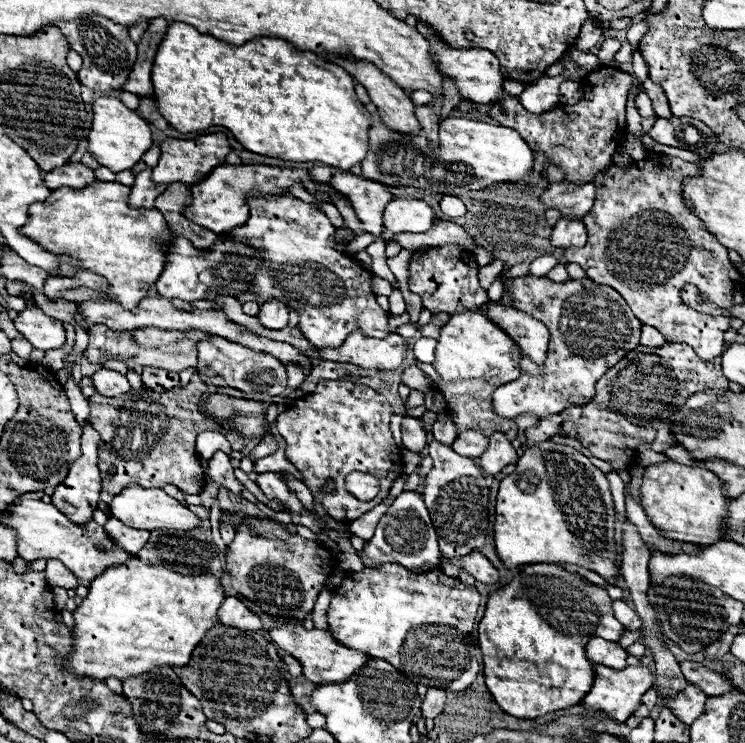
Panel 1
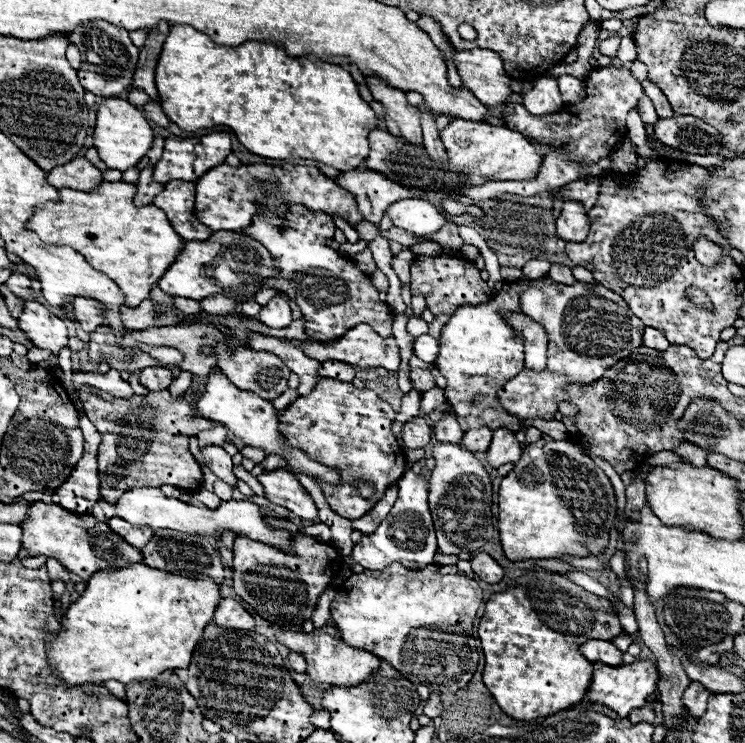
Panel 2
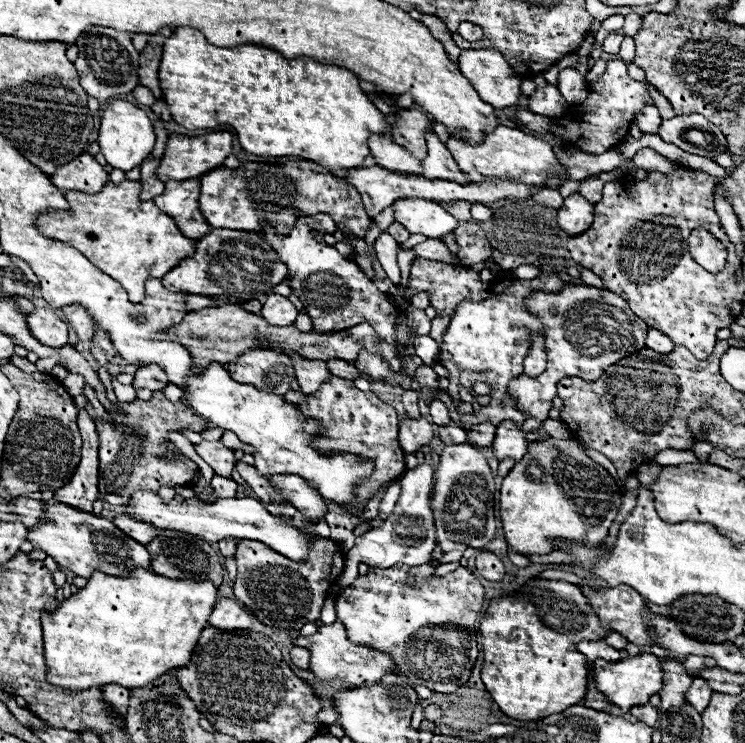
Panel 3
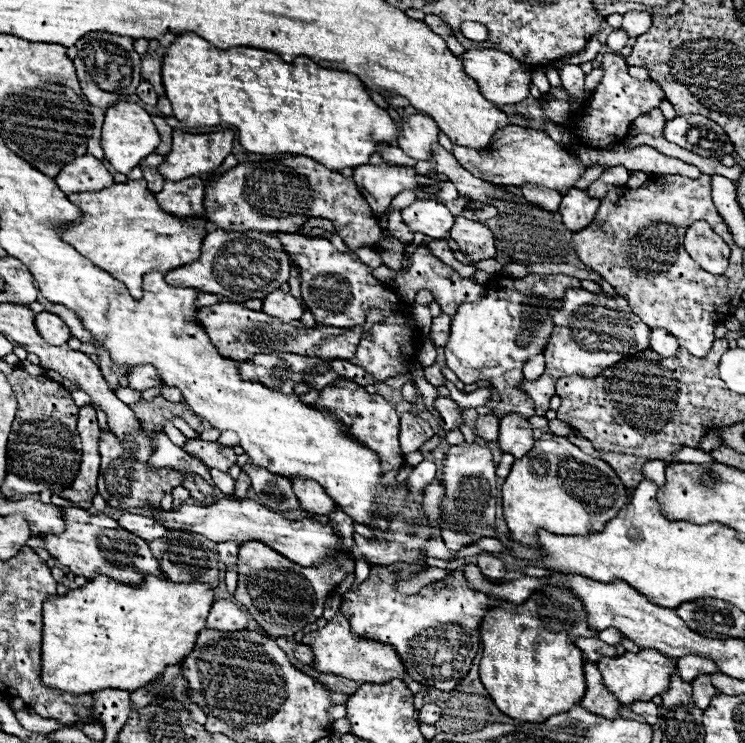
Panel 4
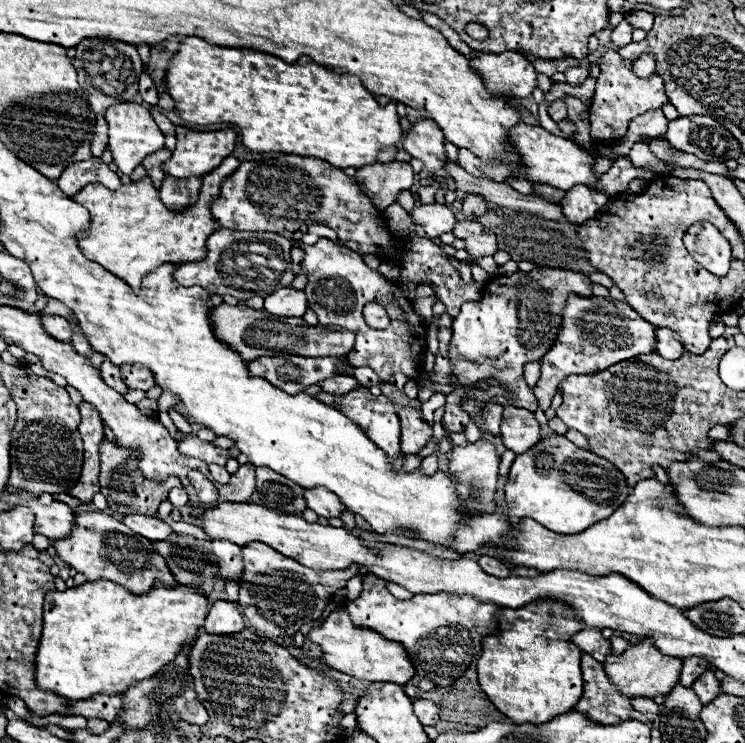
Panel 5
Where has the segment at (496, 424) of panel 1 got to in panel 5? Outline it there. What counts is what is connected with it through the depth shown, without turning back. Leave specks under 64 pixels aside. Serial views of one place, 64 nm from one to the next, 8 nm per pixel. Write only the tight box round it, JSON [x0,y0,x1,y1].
[448,268,592,412]

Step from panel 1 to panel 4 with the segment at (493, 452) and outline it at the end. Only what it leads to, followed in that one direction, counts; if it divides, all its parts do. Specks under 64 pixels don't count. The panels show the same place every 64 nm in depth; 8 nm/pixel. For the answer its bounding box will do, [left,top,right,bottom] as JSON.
[498,414,534,458]

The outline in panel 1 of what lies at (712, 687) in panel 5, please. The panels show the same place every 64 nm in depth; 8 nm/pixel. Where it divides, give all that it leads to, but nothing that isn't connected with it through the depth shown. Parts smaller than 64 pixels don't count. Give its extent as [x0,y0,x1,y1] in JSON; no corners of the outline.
[664,686,706,724]

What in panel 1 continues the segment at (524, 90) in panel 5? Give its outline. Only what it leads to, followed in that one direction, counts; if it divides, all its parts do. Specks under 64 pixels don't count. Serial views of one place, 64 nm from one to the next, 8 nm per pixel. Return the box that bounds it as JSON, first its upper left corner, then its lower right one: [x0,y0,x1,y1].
[428,38,504,104]

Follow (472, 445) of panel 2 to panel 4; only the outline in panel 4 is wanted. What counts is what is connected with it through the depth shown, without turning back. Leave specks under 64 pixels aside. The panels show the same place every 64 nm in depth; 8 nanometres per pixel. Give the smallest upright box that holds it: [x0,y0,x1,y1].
[474,416,498,442]

